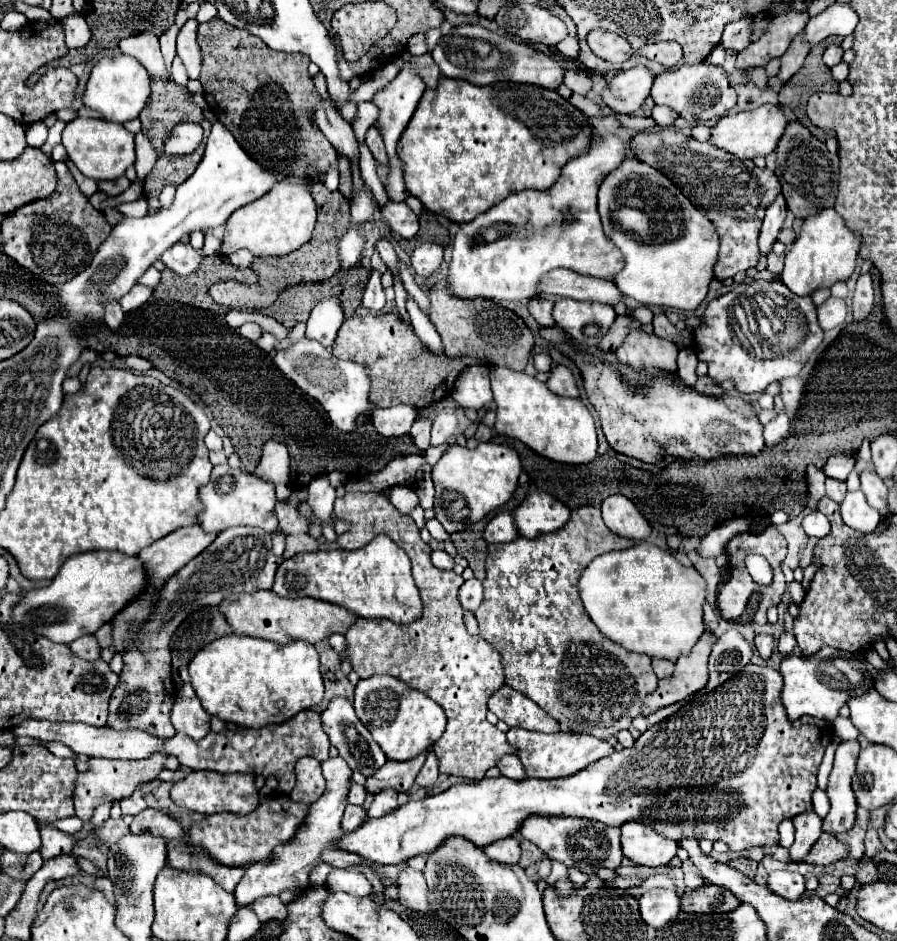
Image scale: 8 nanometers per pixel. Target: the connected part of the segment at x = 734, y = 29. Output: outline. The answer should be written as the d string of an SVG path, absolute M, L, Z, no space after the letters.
M745 14L741 20L731 22L721 36L721 46L729 48L733 52L741 52L750 44L750 37L753 32L753 16Z

